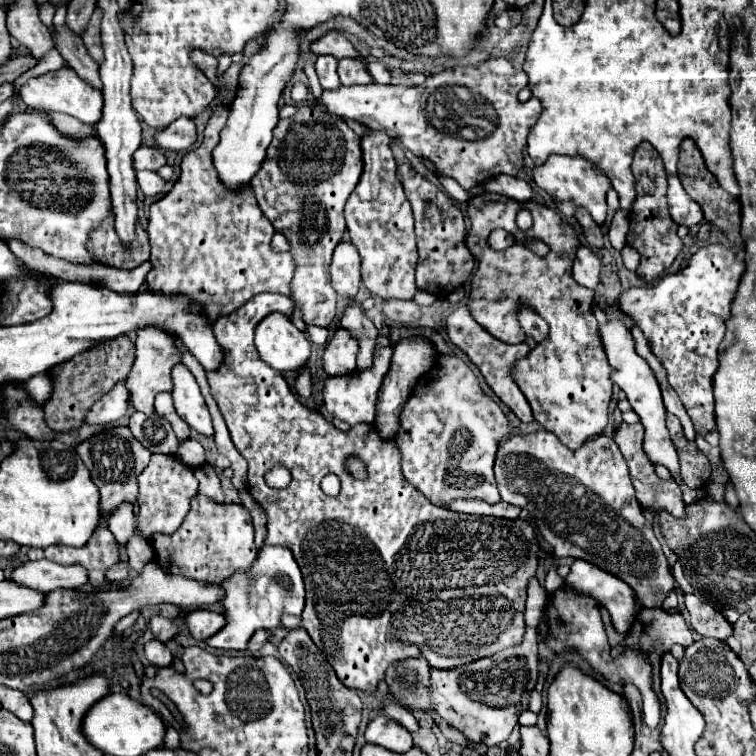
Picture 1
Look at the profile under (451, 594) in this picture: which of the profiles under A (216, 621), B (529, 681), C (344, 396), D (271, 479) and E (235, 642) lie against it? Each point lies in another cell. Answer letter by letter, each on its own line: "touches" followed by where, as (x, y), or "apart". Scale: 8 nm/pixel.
A: apart
B: touches (503, 648)
C: touches (362, 422)
D: touches (277, 488)
E: touches (298, 566)

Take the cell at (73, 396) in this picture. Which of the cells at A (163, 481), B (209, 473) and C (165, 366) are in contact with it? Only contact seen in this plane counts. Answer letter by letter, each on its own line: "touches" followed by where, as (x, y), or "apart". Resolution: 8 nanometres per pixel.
A: apart
B: apart
C: touches (133, 360)

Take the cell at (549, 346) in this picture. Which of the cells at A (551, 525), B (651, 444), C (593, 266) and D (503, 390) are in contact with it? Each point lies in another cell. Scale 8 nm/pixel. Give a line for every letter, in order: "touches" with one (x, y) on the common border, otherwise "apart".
A: touches (566, 444)
B: touches (606, 358)
C: touches (571, 271)
D: touches (489, 332)

